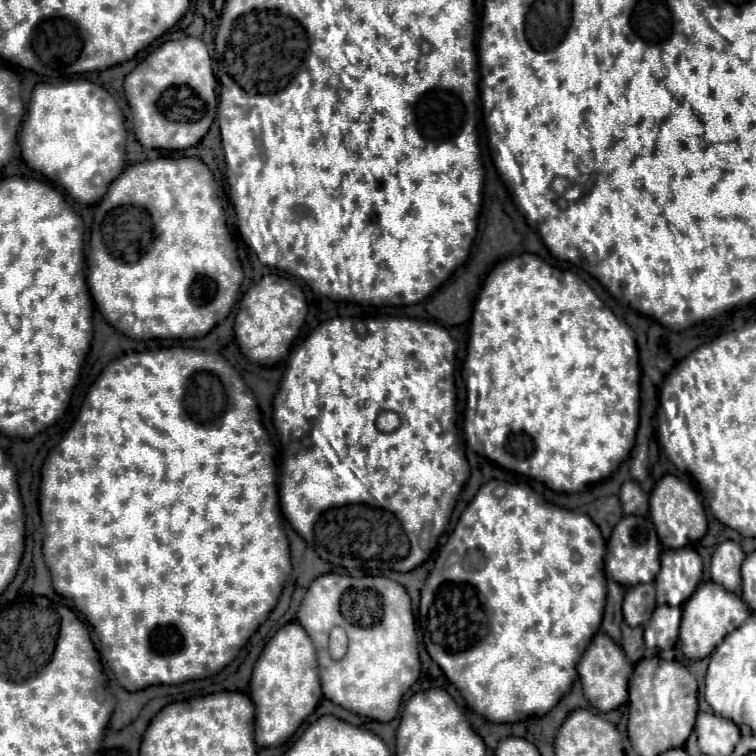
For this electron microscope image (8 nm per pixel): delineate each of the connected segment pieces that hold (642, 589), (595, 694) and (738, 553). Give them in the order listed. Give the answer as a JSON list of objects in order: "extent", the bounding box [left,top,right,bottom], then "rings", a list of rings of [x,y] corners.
[{"extent":[623,583,655,627],"rings":[[[643,583],[629,587],[623,601],[623,617],[631,627],[639,627],[649,621],[655,609],[655,587],[653,583]]]},{"extent":[577,633,633,711],"rings":[[[597,633],[587,651],[583,653],[579,665],[577,665],[577,673],[581,677],[583,683],[583,693],[589,699],[589,703],[599,709],[599,711],[613,711],[617,709],[621,703],[627,701],[627,679],[633,671],[633,665],[627,661],[623,649],[605,633]]]},{"extent":[710,541,745,593],"rings":[[[723,541],[715,547],[710,564],[711,580],[735,593],[741,589],[741,563],[745,553],[739,543]]]}]

